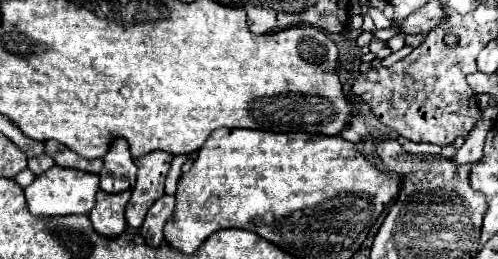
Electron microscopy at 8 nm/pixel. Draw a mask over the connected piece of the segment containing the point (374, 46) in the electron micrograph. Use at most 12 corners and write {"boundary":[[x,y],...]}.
{"boundary":[[376,37],[369,49],[379,60],[392,53],[386,42]]}

